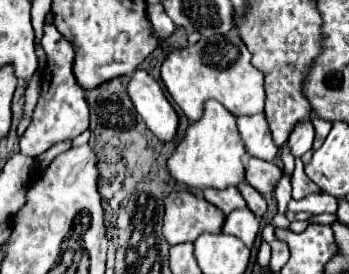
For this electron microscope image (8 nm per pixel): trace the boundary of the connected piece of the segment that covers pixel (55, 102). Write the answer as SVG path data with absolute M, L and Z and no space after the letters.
M44 25L42 47L48 55L48 63L40 73L42 93L36 103L32 121L20 139L20 153L30 157L38 157L54 143L64 139L74 139L84 129L88 129L88 105L84 99L84 89L74 81L72 75L72 61L74 61L72 45L58 33L58 29L52 29L52 25Z

